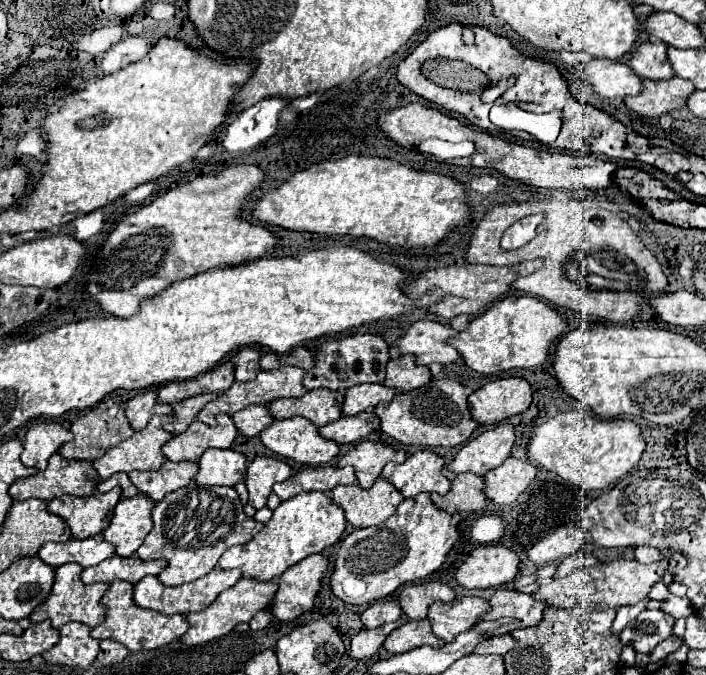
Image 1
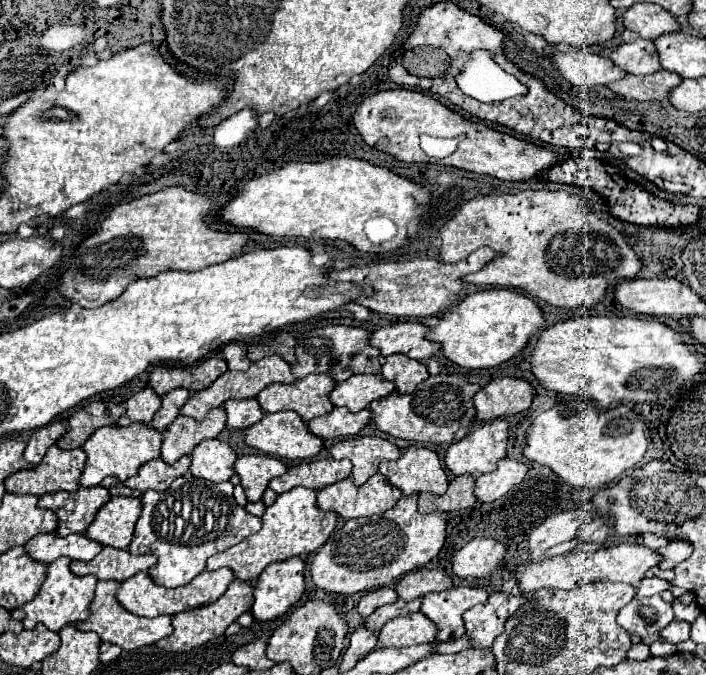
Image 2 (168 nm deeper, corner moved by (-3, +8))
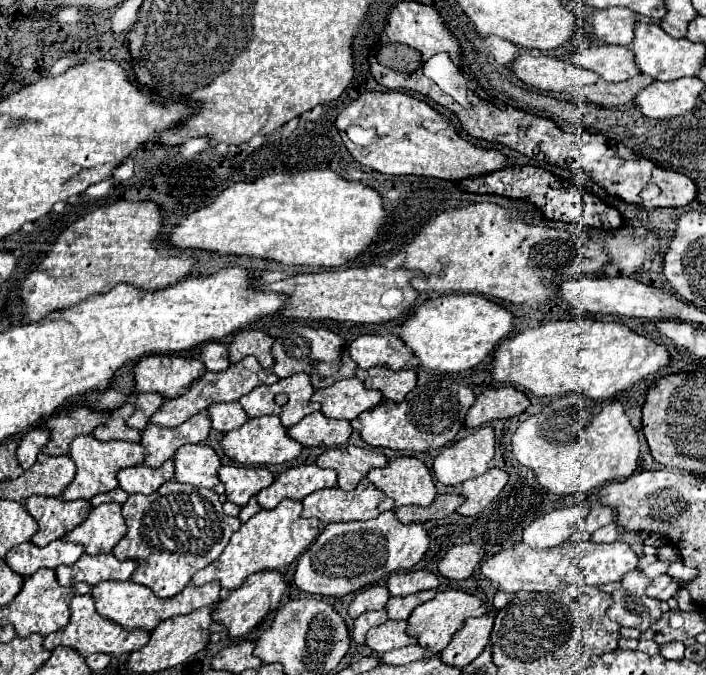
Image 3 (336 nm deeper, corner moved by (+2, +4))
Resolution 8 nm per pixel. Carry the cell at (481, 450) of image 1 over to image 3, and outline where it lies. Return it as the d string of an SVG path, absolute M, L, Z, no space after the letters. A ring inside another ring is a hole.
M491 426L479 428L475 434L453 442L433 460L433 474L445 486L457 486L469 478L489 470L495 454L495 434Z

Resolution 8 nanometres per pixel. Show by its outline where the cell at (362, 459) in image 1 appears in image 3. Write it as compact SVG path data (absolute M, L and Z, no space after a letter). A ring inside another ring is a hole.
M329 448L317 458L319 468L331 468L337 472L337 486L341 490L353 490L361 478L367 476L371 468L383 468L387 458L375 448Z

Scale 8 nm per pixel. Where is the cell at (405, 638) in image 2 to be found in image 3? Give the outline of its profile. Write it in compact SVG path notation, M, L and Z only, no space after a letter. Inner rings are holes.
M387 620L381 626L375 626L367 632L367 646L373 652L387 652L393 648L403 648L409 644L415 644L415 638L405 632L407 622L405 620Z

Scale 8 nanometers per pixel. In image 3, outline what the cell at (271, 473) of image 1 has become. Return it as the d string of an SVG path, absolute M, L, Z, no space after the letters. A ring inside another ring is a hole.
M233 464L219 468L219 480L225 484L227 500L237 506L245 506L251 496L273 482L273 474L263 466L249 468Z

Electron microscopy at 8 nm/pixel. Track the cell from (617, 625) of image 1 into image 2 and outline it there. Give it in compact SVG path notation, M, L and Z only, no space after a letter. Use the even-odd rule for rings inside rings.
M644 578L638 586L638 592L636 592L636 598L646 598L646 596L654 596L654 594L660 594L662 590L668 590L670 588L670 582L666 580L660 580L660 578Z

